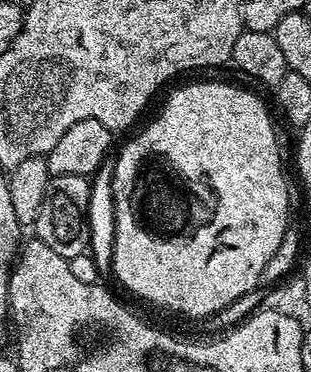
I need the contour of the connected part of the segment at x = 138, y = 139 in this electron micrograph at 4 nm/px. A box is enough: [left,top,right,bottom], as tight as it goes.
[110,83,291,319]

